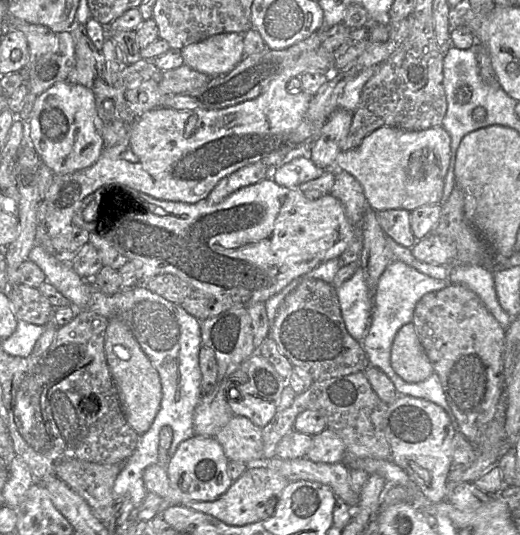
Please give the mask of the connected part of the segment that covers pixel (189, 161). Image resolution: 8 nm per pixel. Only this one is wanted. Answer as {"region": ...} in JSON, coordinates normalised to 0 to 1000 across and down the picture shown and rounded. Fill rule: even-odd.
{"region":[[[612,88],[590,99],[583,99],[567,116],[554,121],[542,136],[527,148],[513,168],[498,178],[494,183],[485,187],[475,187],[452,198],[442,198],[431,204],[373,204],[373,206],[338,206],[327,200],[304,200],[292,206],[287,206],[273,213],[269,219],[263,219],[260,228],[246,241],[246,254],[235,265],[215,275],[200,275],[194,292],[190,297],[173,312],[144,320],[140,323],[104,327],[102,338],[85,363],[85,376],[77,378],[73,387],[73,417],[87,417],[87,426],[92,434],[94,445],[98,449],[100,462],[110,480],[133,480],[133,450],[135,439],[138,434],[140,419],[138,409],[150,389],[154,387],[158,376],[173,363],[183,361],[188,355],[204,355],[223,350],[238,350],[248,355],[260,355],[281,364],[287,364],[304,374],[317,376],[335,376],[335,378],[356,378],[356,379],[379,379],[390,372],[398,372],[404,359],[417,346],[417,342],[431,331],[440,325],[456,320],[458,316],[483,308],[494,303],[502,303],[512,310],[529,310],[538,312],[550,305],[556,305],[567,295],[573,293],[596,293],[596,280],[604,264],[612,258],[617,237],[621,234],[602,232],[588,219],[588,209],[600,185],[598,176],[592,176],[585,170],[575,174],[556,174],[552,168],[552,155],[565,144],[577,144],[585,136],[638,136],[642,127],[642,103],[640,97],[629,95],[621,88]]]}

